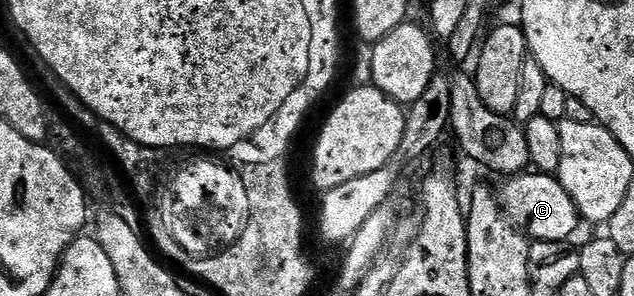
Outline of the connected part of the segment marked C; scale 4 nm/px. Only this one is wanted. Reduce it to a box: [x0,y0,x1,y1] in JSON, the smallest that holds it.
[498,172,582,242]

